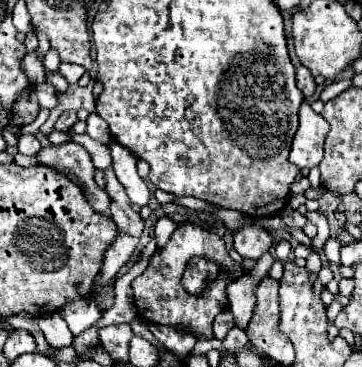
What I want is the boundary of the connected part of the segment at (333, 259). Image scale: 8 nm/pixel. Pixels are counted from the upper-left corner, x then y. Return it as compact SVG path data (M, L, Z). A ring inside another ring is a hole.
M329 238L325 244L323 252L330 263L339 264L341 263L340 249L340 244L336 240Z

